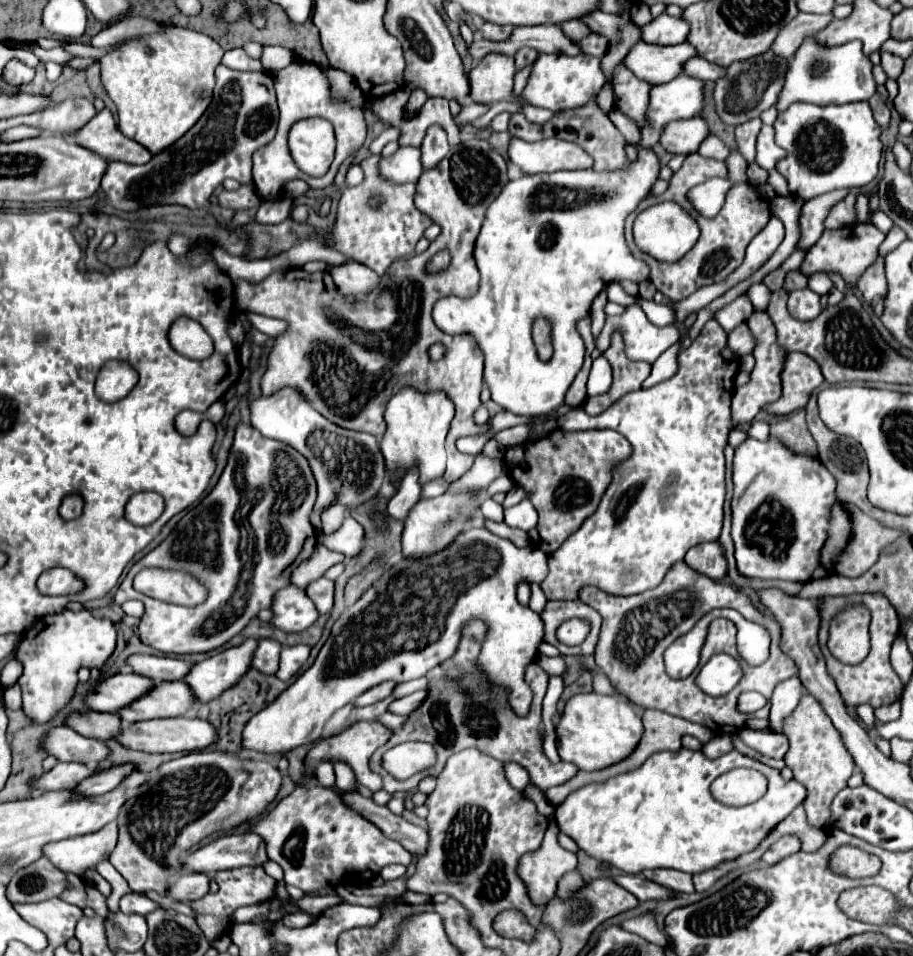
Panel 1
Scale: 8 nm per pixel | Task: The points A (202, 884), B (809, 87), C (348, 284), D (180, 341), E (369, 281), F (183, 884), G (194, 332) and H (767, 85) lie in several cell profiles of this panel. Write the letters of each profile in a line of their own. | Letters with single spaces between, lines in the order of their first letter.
A F
B
C E
D G
H

